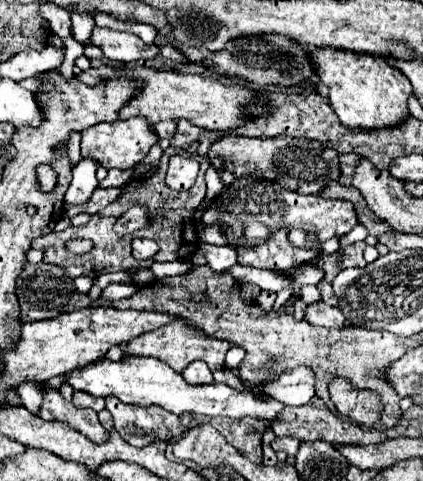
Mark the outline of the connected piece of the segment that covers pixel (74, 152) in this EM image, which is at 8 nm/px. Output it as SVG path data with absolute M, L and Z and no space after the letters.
M73 132L70 136L70 140L67 144L68 148L68 157L70 159L70 166L73 167L80 160L80 141L81 141L81 133Z

